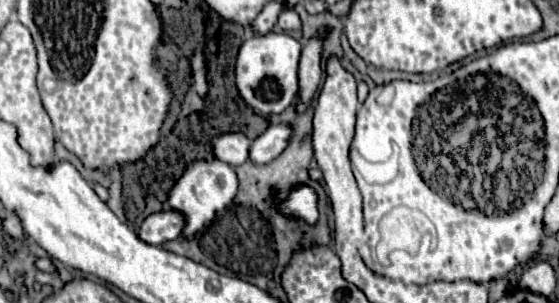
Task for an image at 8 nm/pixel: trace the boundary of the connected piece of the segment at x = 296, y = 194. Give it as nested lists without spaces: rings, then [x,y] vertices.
[[[300,185],[296,189],[292,189],[290,197],[278,205],[278,209],[290,217],[290,215],[298,215],[302,217],[306,223],[314,225],[318,221],[318,207],[316,207],[316,193],[312,187],[308,185]]]

